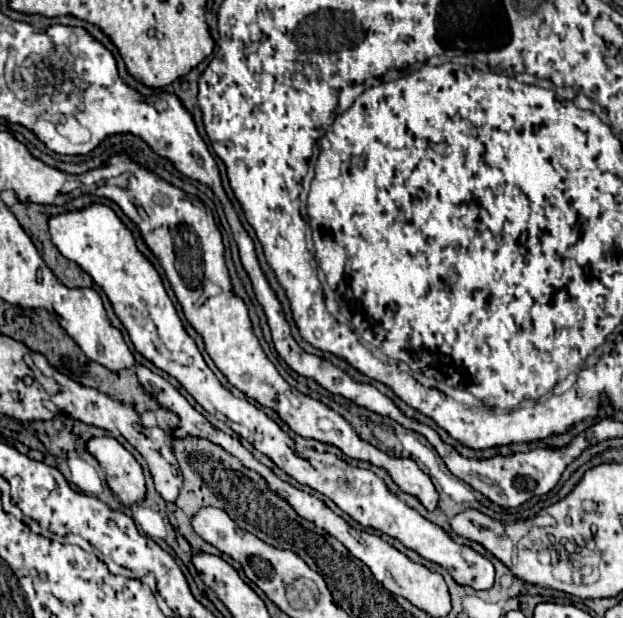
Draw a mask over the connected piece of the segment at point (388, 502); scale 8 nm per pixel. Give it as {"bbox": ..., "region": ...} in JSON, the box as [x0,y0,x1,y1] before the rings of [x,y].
{"bbox":[48,202,495,590],"region":[[[94,202],[82,210],[50,216],[48,230],[60,254],[84,268],[92,276],[92,280],[106,292],[116,316],[128,330],[134,348],[154,366],[176,378],[208,414],[224,420],[240,438],[248,440],[256,450],[266,454],[288,476],[328,496],[340,510],[344,510],[362,526],[376,528],[400,540],[406,548],[418,552],[422,558],[440,564],[452,574],[458,584],[478,590],[478,580],[484,580],[480,582],[480,590],[492,588],[495,568],[488,558],[476,554],[468,546],[456,544],[438,524],[422,518],[414,508],[410,508],[392,494],[383,480],[372,471],[350,466],[348,462],[340,460],[330,452],[316,452],[308,458],[302,458],[294,448],[294,440],[272,418],[268,418],[252,402],[236,398],[228,388],[224,388],[218,382],[216,374],[204,362],[200,350],[196,348],[196,342],[184,330],[182,320],[162,286],[160,274],[150,264],[150,260],[136,248],[132,232],[122,224],[122,220],[110,206]]]}

